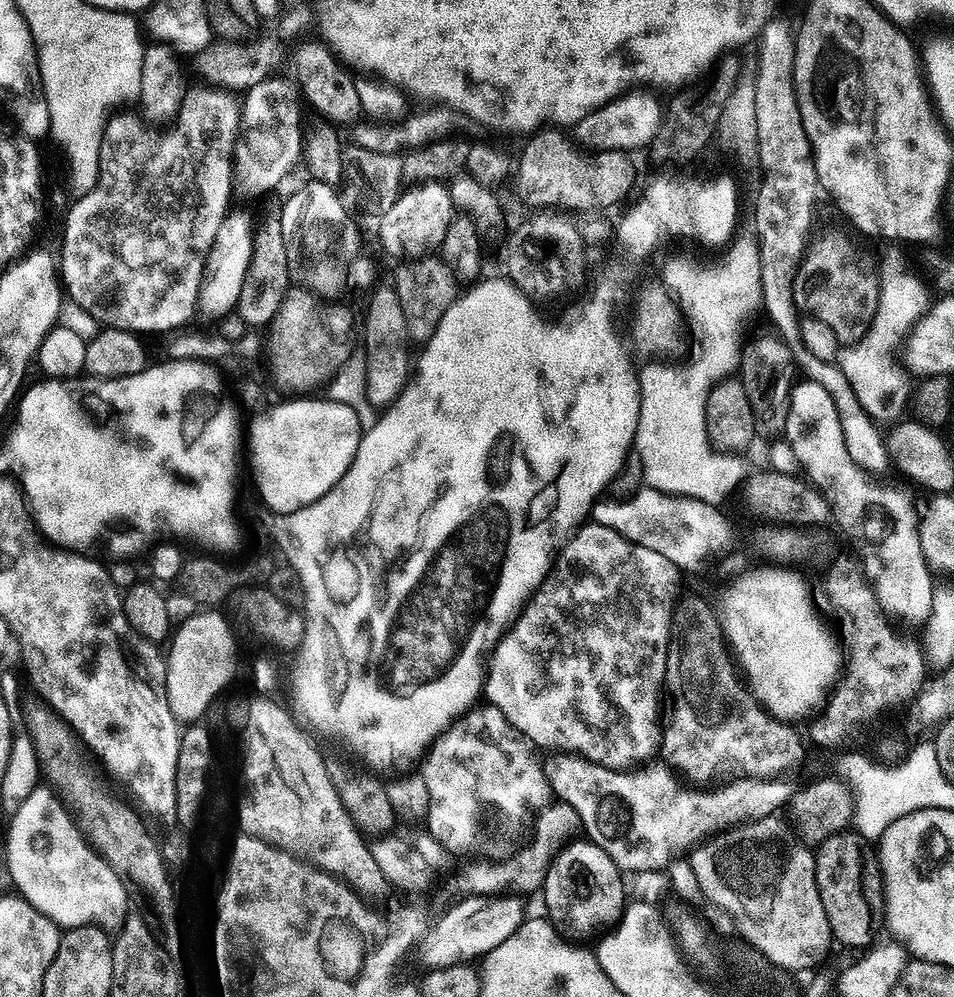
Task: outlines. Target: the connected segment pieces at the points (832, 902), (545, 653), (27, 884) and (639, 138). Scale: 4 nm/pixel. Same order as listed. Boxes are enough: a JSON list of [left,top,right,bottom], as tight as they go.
[[818,830,886,949],[483,522,682,769],[6,784,130,932],[574,90,665,153]]

